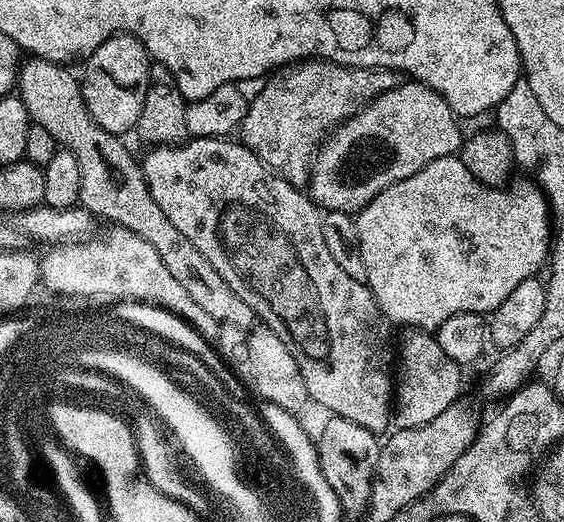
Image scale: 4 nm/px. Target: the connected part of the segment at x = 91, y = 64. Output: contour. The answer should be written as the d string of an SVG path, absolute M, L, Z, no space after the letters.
M113 34L105 42L101 42L101 46L97 46L97 50L92 56L88 56L85 61L87 73L82 73L81 83L83 85L83 97L85 98L85 106L89 110L89 114L98 122L107 132L116 134L124 134L136 127L141 118L141 106L145 106L145 94L149 90L149 82L151 81L151 65L153 61L147 53L147 47L135 36L126 34Z

